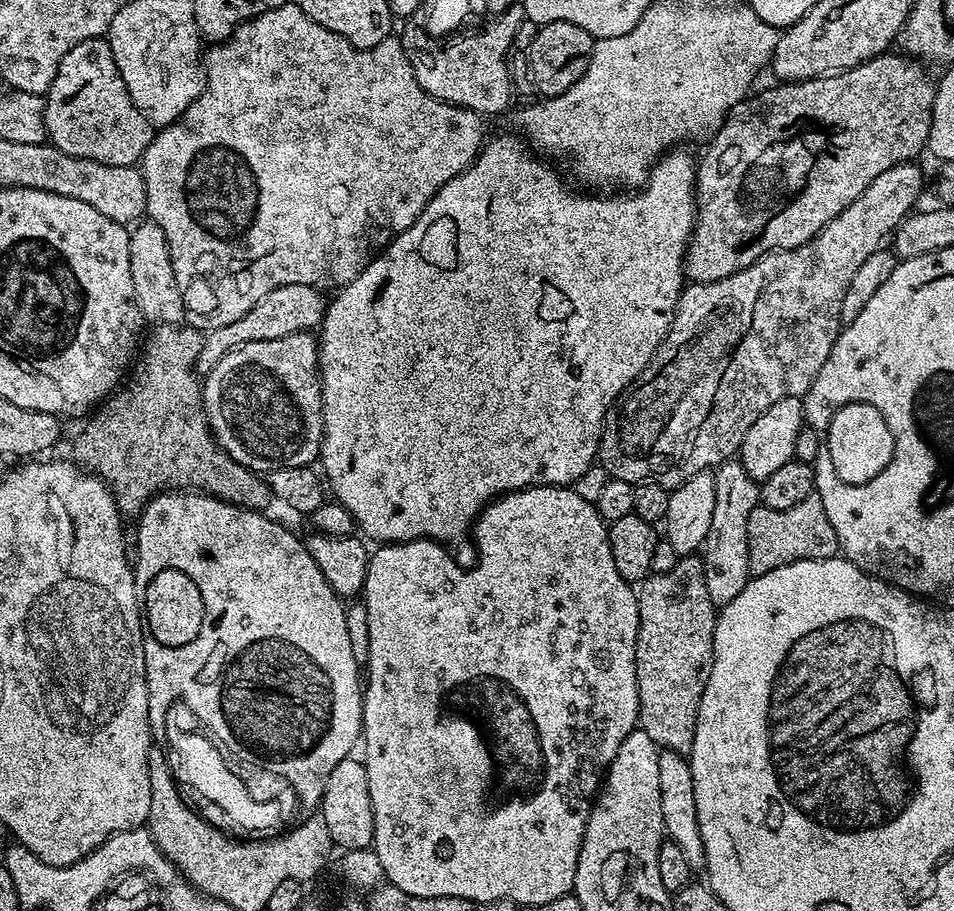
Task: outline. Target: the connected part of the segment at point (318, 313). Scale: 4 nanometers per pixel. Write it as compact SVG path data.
M283 284L278 290L270 290L266 298L262 298L238 322L230 322L230 326L211 329L204 336L204 345L196 359L196 372L206 374L230 354L238 346L246 342L270 342L274 338L286 338L290 334L312 332L319 329L324 320L324 311L328 308L325 293L315 284Z

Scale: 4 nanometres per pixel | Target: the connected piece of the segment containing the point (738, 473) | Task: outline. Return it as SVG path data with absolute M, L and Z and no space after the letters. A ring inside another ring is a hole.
M736 458L725 460L715 469L714 475L714 518L710 518L710 534L704 540L702 559L706 594L710 594L710 602L715 604L717 609L721 609L734 602L738 594L742 594L750 579L750 550L746 538L746 522L750 522L750 514L760 504L760 490L758 481L746 474L746 470Z

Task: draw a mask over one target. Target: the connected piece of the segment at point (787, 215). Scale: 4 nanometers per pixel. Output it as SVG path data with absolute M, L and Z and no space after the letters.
M885 54L876 56L873 60L862 62L858 66L843 72L817 76L810 80L797 80L795 82L776 82L773 88L764 88L760 93L749 94L742 102L738 102L724 117L723 124L715 129L712 141L704 152L704 157L699 157L696 165L696 224L692 228L692 238L688 241L688 251L684 253L684 274L689 281L697 284L718 282L722 278L730 278L752 264L757 264L769 252L778 252L782 248L797 248L810 238L814 238L854 198L878 178L878 174L886 174L890 166L906 164L917 159L916 155L925 151L932 125L932 107L936 97L936 84L928 77L928 72L923 63L907 55L892 56Z

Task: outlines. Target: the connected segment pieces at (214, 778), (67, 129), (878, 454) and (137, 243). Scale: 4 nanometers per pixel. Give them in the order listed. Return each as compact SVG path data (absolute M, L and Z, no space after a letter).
M172 730L172 737L166 740L167 747L173 748L176 751L176 756L180 759L180 772L178 768L178 776L181 781L185 780L198 795L204 800L209 800L216 808L221 808L234 823L240 828L245 828L245 833L252 834L255 828L272 828L280 820L280 804L277 801L258 802L254 798L250 798L247 793L246 786L239 780L238 774L233 772L233 766L225 759L224 753L216 746L215 743L203 732L175 732Z
M104 38L78 42L70 54L60 59L58 74L54 74L54 82L48 87L43 106L44 130L55 148L78 158L102 162L106 166L133 166L143 160L144 151L150 146L154 135L154 126L141 114L138 106L134 106L126 90L126 82L122 82L118 62L114 62L114 54Z
M870 403L844 404L828 423L824 448L835 473L848 485L862 485L882 472L893 457L894 440L881 411Z
M140 222L131 229L130 242L130 278L134 278L136 305L145 321L153 320L153 325L180 324L185 319L184 303L174 278L174 266L162 226L151 222Z

